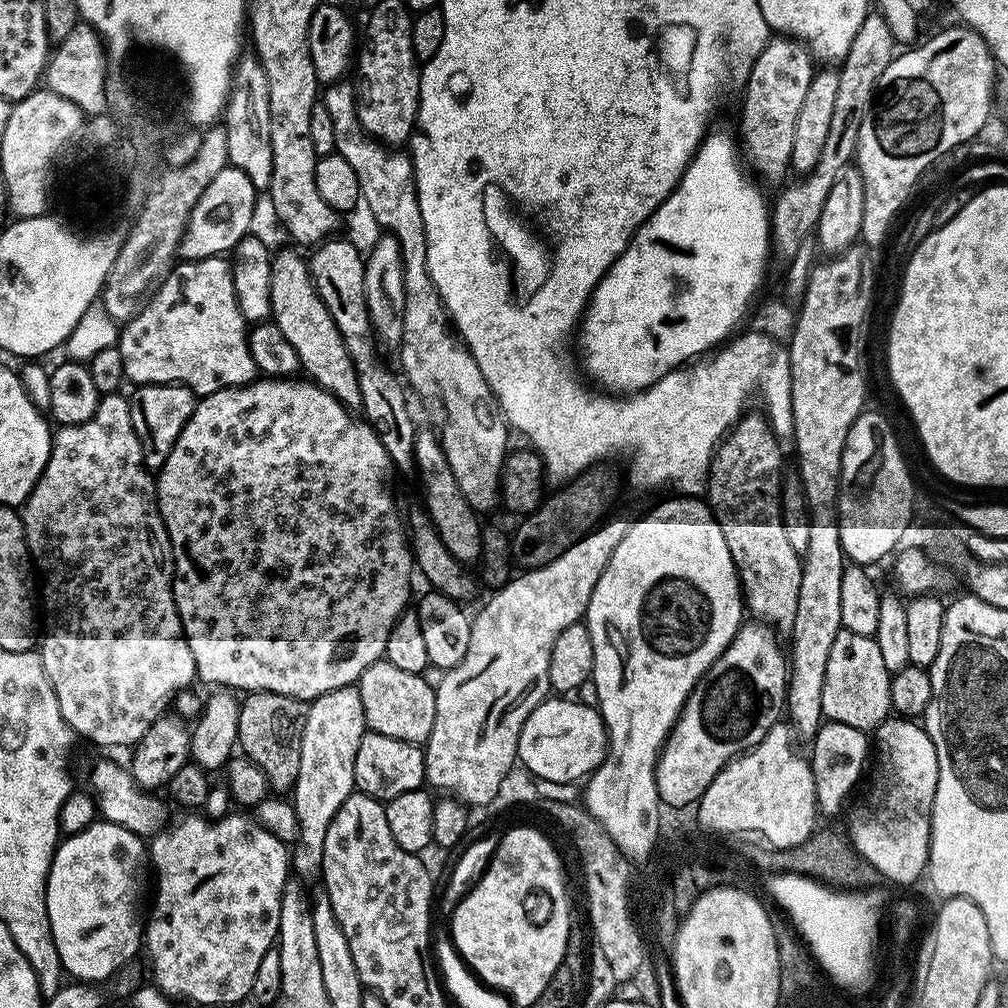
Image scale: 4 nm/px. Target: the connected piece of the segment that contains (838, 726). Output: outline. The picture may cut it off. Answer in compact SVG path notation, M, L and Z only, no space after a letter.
M828 720L827 722L821 724L820 729L816 731L815 736L812 737L810 741L810 747L812 747L812 752L810 751L810 763L812 765L812 773L814 774L814 790L816 791L816 802L821 813L824 812L828 816L836 816L840 812L840 807L848 800L848 795L856 788L856 783L860 780L860 775L864 772L864 763L868 760L868 740L870 744L870 736L865 729L855 728L854 726L846 726L846 722L834 722L833 720Z

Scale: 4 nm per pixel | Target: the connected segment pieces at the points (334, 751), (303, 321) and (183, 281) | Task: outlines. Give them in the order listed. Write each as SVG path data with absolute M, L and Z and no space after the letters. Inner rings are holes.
M347 684L338 690L330 690L308 704L306 730L302 734L302 766L298 766L298 778L294 789L299 828L298 843L294 848L294 872L312 880L321 875L320 863L326 830L338 814L342 802L356 788L354 758L358 754L358 742L362 742L366 725L359 687Z
M277 251L272 261L271 319L278 330L286 334L290 346L298 350L300 367L305 373L309 372L307 375L311 383L338 398L338 402L342 402L342 406L349 412L359 413L362 409L362 390L358 390L358 374L346 350L346 342L342 342L342 334L338 334L338 326L334 326L330 310L326 310L322 298L316 293L305 257L286 251Z
M223 255L185 259L177 263L142 311L119 331L122 370L129 385L181 384L197 398L203 398L223 388L241 388L257 379L258 369L250 354L246 321L235 298L232 266Z

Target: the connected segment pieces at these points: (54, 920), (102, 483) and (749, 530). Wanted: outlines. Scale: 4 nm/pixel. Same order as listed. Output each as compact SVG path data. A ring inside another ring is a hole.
M100 818L97 819L93 824L90 826L86 826L84 829L82 829L81 832L74 832L68 835L65 835L63 839L57 843L56 846L56 853L54 854L54 858L52 859L52 865L50 866L50 870L48 871L48 885L46 886L46 914L50 918L50 930L52 931L52 937L54 938L54 946L58 950L58 958L60 959L60 967L63 969L65 973L68 972L73 981L76 982L99 982L98 980L107 980L111 981L113 977L117 975L118 972L120 972L121 969L125 967L129 962L127 962L128 959L131 958L132 955L135 954L136 951L141 951L142 948L142 937L144 934L144 924L142 923L142 912L140 916L140 895L144 892L144 868L146 872L146 844L141 837L138 837L134 835L133 832L130 830L126 830L122 826L118 826L117 824L112 824L109 822L109 820Z
M101 395L98 410L94 410L94 418L81 424L65 424L55 429L50 458L34 490L22 505L22 519L28 550L32 553L35 567L42 577L42 635L38 640L40 661L46 670L46 678L50 678L50 686L54 686L62 718L66 718L77 737L85 736L104 748L120 748L123 744L134 746L146 734L146 730L150 730L152 723L159 716L165 715L167 708L164 707L167 704L169 707L181 692L193 687L192 680L195 681L197 675L194 654L190 654L190 646L184 637L182 622L174 602L173 573L166 563L165 554L171 553L172 544L168 541L168 531L156 503L156 482L153 473L144 465L142 446L138 442L138 434L134 434L134 422L130 422L127 395Z
M759 411L751 412L737 420L713 455L712 465L708 467L706 503L726 538L726 550L730 550L730 558L736 567L736 577L740 579L742 599L747 611L751 615L753 612L757 621L767 624L777 633L788 634L794 626L794 614L798 614L798 588L802 586L804 566L801 553L790 546L786 530L782 527L780 490L786 467L784 452L780 449L781 437L773 432L767 415Z

